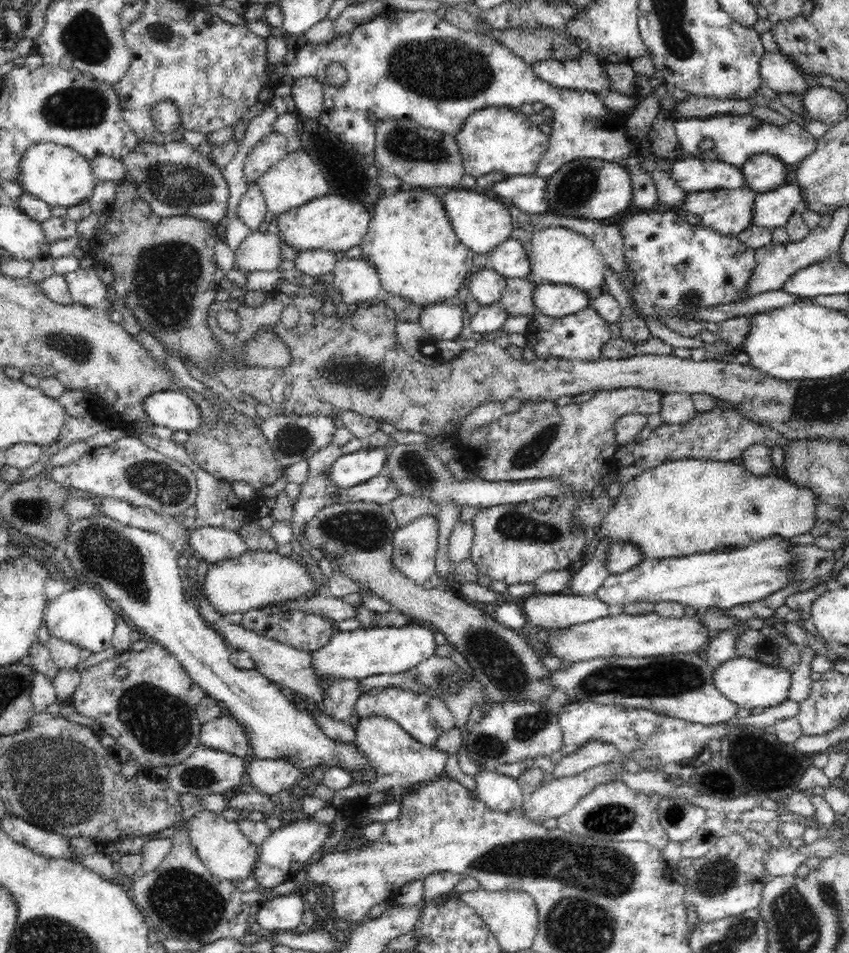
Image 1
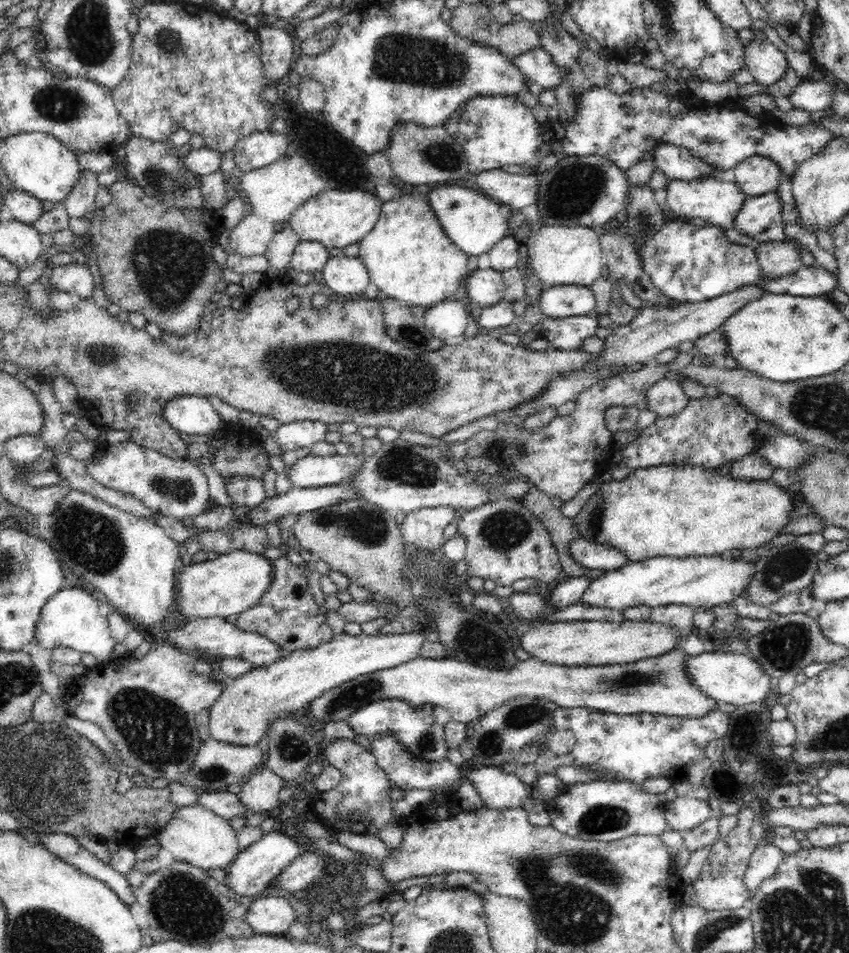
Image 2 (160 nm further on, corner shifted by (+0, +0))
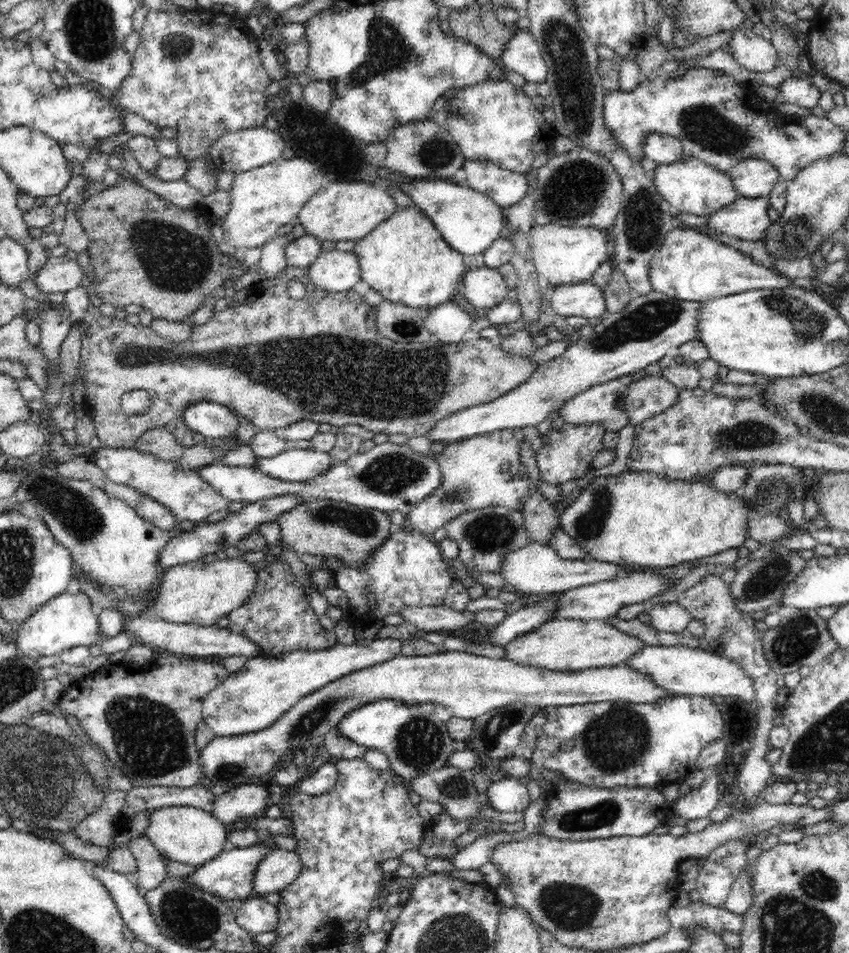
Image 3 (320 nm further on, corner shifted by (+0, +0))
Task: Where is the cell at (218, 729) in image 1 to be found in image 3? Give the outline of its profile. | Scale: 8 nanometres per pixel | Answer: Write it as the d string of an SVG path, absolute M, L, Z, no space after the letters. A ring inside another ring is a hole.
M374 639L367 646L336 644L327 650L293 651L276 657L262 654L248 659L242 670L229 675L204 698L202 721L217 737L236 737L264 731L294 708L302 697L355 670L367 669L396 658L402 646L400 640Z

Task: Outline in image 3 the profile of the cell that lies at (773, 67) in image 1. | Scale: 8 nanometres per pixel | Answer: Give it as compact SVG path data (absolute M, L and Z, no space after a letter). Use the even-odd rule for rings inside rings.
M745 27L731 31L729 40L733 57L752 72L770 72L777 67L777 50L771 41Z

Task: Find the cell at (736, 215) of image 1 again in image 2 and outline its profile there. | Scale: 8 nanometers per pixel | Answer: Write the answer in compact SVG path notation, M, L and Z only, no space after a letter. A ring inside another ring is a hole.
M702 176L697 181L670 179L666 185L666 209L672 217L703 218L708 225L727 230L736 226L735 216L746 196L735 182L722 182L714 176Z

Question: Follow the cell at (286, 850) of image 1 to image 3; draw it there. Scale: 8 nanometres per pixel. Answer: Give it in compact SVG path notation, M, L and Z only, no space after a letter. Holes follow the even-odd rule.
M261 842L257 843L254 846L251 847L242 847L239 846L236 848L229 848L226 847L221 852L220 856L216 856L216 858L212 858L212 861L206 862L206 864L198 867L192 874L183 876L184 882L190 882L192 886L198 886L200 890L206 890L210 894L215 894L216 896L219 896L220 898L228 899L228 900L236 900L236 899L247 899L252 896L256 896L253 892L253 886L252 886L252 879L253 874L256 868L258 868L258 864L264 858L266 858L267 852L270 849L270 845L261 845Z

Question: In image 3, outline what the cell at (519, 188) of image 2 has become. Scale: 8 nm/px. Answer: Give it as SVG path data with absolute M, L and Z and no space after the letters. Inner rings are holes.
M464 160L468 187L486 194L501 208L516 204L527 192L525 174L499 168L490 162Z

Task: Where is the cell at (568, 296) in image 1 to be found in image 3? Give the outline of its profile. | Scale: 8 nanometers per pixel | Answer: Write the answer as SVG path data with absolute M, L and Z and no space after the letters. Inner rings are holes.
M591 280L551 288L549 302L553 312L562 317L581 316L588 319L606 314L603 290Z

